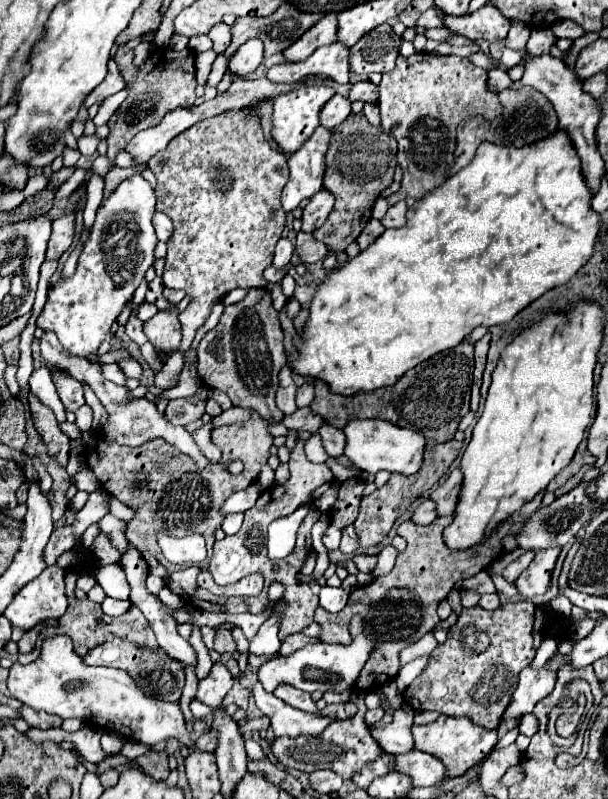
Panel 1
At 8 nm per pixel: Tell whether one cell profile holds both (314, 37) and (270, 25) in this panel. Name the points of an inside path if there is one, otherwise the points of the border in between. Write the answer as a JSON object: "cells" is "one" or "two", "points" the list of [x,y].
{"cells":"two","points":[[282,53],[293,42],[299,40],[321,18],[324,18],[325,14]]}

